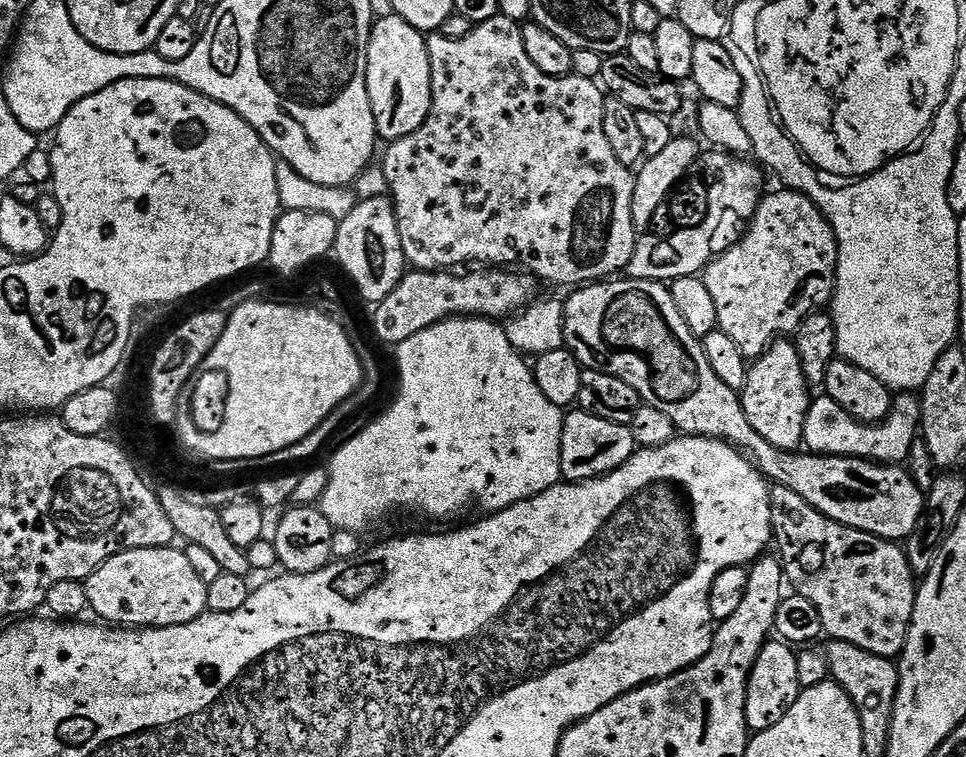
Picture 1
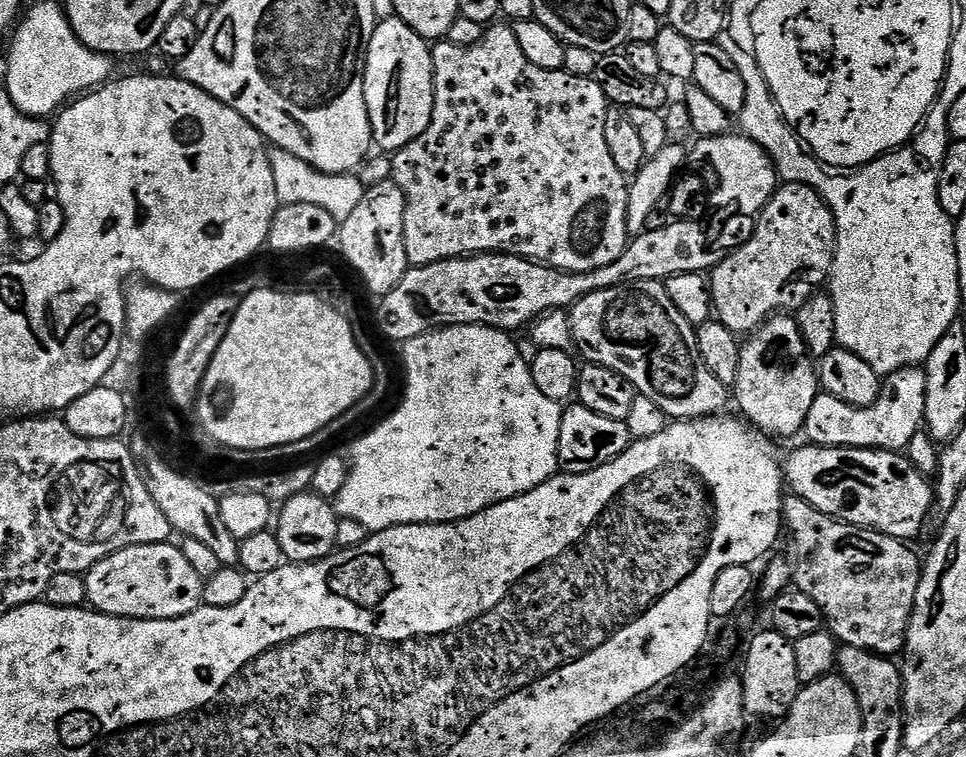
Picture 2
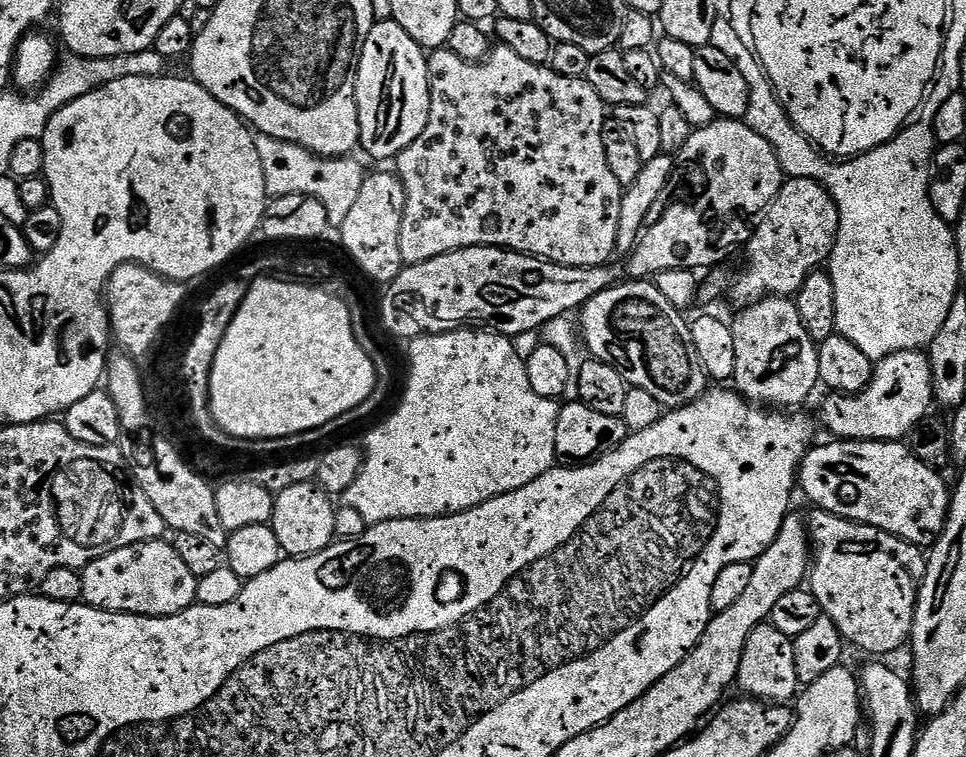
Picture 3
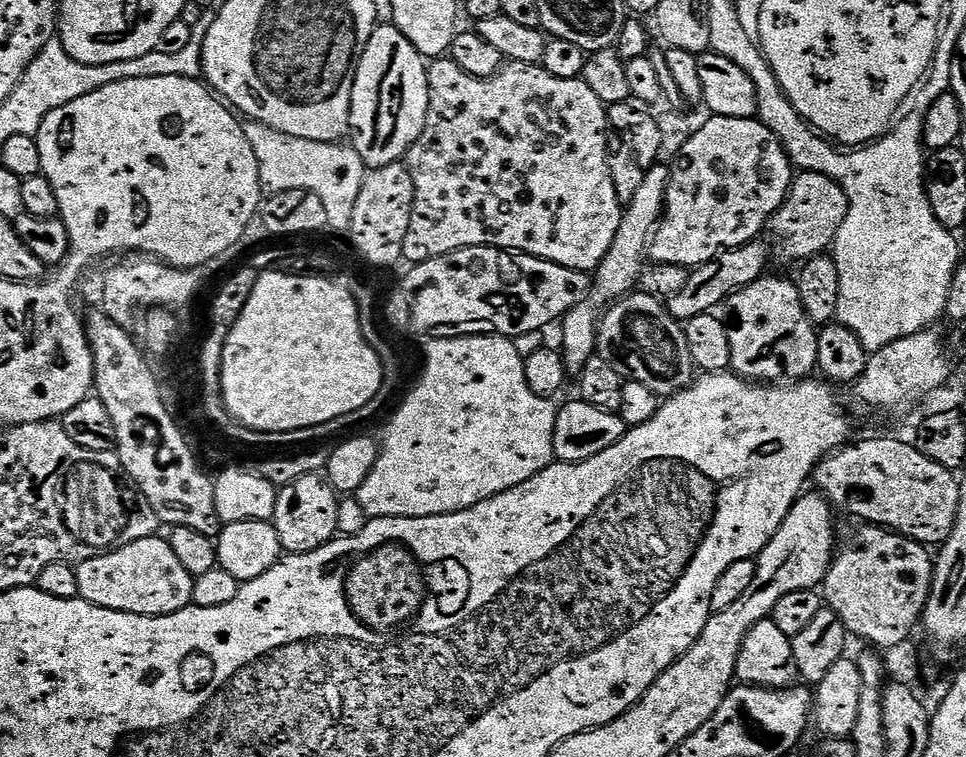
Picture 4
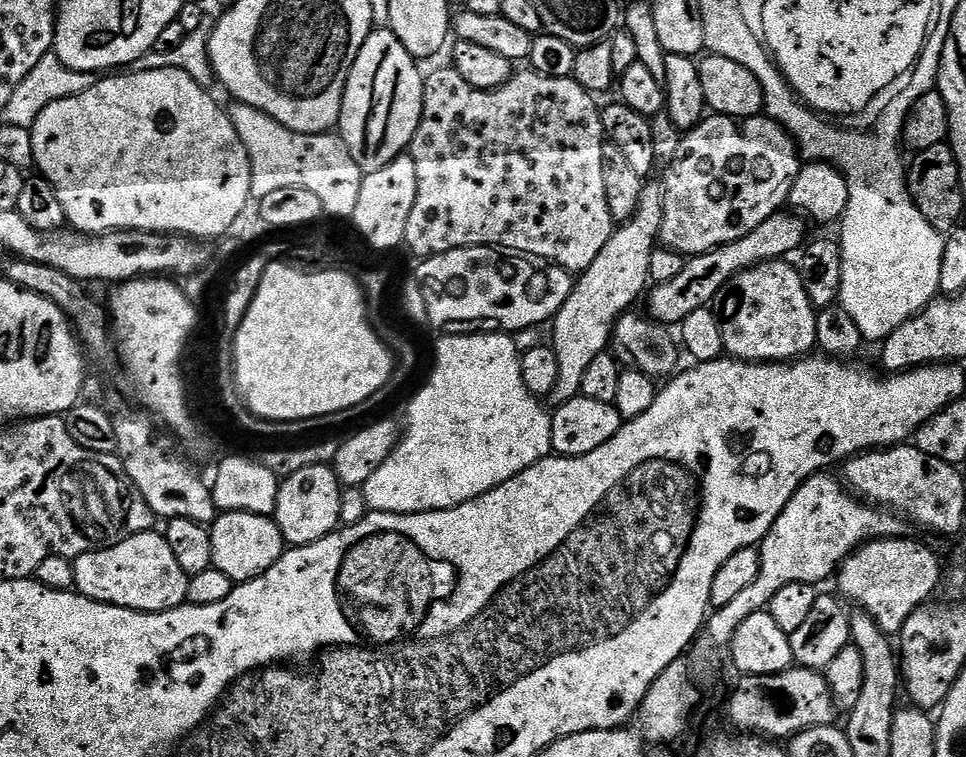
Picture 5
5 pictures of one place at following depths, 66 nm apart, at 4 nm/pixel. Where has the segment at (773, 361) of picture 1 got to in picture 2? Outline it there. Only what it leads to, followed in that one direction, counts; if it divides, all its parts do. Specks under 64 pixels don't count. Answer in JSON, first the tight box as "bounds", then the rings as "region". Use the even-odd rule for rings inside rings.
{"bounds":[734,315,821,437],"region":[[[791,315],[768,317],[741,343],[734,404],[744,411],[743,419],[765,437],[799,437],[804,431],[806,414],[810,414],[810,406],[814,406],[814,398],[821,391],[817,361],[808,353]]]}

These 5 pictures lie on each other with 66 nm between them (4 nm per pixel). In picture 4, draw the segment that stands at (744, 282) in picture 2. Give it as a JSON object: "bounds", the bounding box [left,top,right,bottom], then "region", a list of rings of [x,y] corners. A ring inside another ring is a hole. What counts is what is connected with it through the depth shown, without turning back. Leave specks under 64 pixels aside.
{"bounds":[770,171,848,262],"region":[[[797,171],[782,206],[772,215],[770,232],[788,260],[803,262],[811,256],[827,253],[836,243],[836,235],[848,213],[848,199],[826,174]]]}

